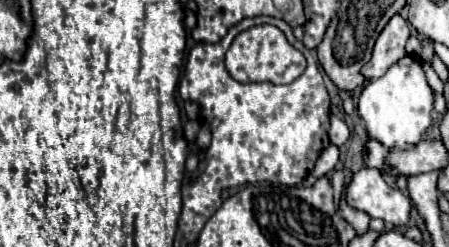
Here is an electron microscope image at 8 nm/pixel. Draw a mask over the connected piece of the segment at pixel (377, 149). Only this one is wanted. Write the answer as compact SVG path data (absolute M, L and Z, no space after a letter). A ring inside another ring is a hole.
M370 140L364 146L364 162L366 162L366 166L374 166L378 170L384 170L384 158L386 158L386 148L380 142Z

